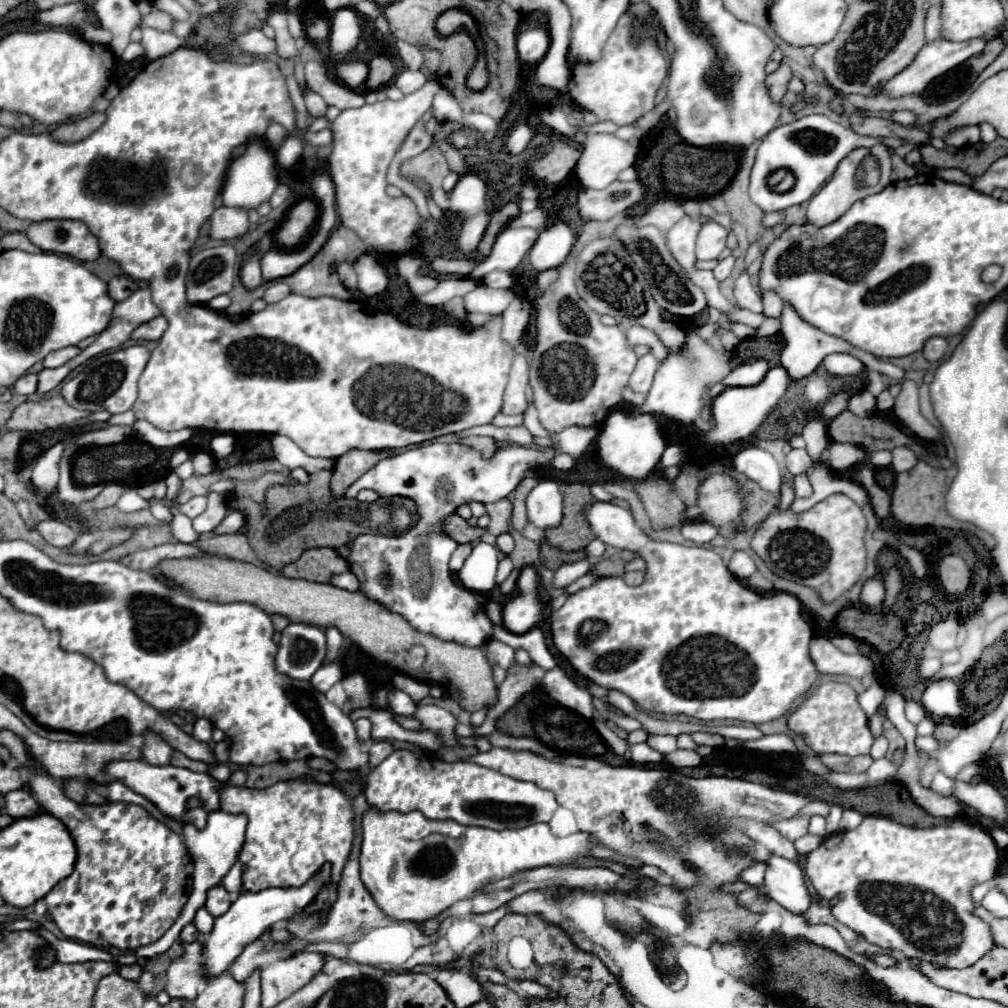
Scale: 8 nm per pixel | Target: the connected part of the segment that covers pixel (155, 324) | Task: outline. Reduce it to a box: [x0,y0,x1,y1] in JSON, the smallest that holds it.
[132,316,168,340]

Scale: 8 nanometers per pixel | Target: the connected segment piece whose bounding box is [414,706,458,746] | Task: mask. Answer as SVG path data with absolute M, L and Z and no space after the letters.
M420 706L416 710L414 718L418 718L422 722L424 730L432 730L432 732L440 734L444 738L446 746L456 746L454 726L458 724L458 720L450 712L446 712L440 706Z

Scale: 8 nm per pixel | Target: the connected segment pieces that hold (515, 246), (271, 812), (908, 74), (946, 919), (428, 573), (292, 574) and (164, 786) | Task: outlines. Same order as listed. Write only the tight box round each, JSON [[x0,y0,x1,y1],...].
[[474,228,538,280],[220,780,354,892],[882,40,986,96],[804,816,998,968],[346,442,554,648],[282,548,348,584],[104,758,218,822]]

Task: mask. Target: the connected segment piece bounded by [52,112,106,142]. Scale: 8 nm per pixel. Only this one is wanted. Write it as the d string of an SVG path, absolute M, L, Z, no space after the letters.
M94 112L94 114L86 116L86 118L56 126L56 130L52 130L52 138L56 142L78 142L78 140L84 140L86 136L96 132L104 124L104 120L106 120L104 112Z

